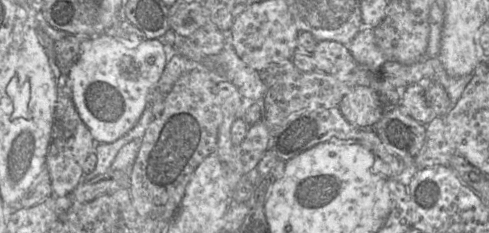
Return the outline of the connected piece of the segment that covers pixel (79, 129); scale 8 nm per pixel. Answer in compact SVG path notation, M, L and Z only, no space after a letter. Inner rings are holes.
M62 72L57 81L57 98L52 126L51 141L46 156L52 196L57 199L69 199L70 194L84 177L83 166L90 153L94 152L96 141L90 130L81 120L72 99L70 80L66 72Z

